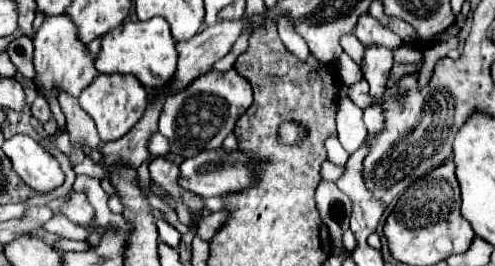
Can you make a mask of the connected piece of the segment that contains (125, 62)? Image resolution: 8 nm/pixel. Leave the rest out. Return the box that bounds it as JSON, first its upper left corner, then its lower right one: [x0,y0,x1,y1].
[96,17,176,89]

